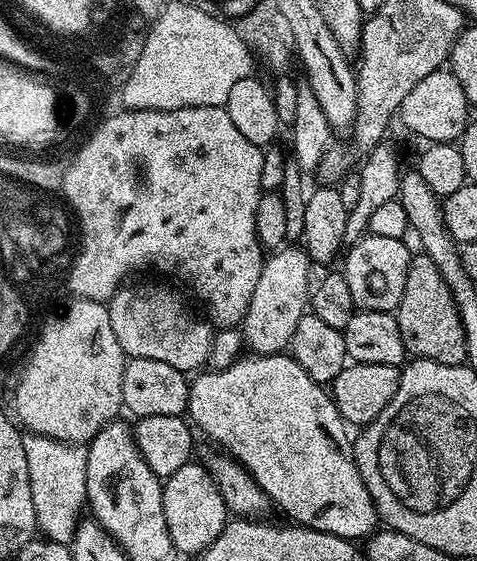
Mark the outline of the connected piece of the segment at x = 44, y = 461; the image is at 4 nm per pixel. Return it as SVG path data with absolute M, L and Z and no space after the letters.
M29 432L23 435L22 443L27 457L37 531L49 542L71 545L80 521L80 510L86 503L87 449L79 443L57 441Z

